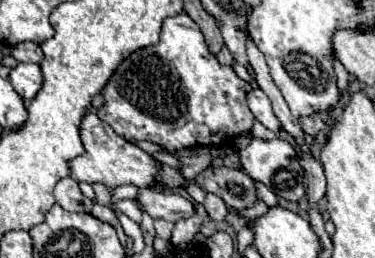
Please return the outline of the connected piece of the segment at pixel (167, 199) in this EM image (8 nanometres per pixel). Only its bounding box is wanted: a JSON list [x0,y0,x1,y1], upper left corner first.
[134,188,194,222]

